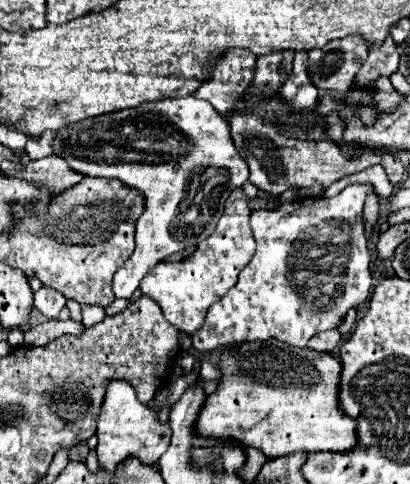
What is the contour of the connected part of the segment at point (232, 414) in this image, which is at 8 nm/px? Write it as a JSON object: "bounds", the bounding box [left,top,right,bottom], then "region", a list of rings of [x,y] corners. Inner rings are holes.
{"bounds":[196,341,358,457],"region":[[[252,341],[252,343],[244,343],[244,345],[238,345],[238,347],[232,347],[236,349],[236,355],[232,357],[230,351],[224,353],[222,357],[222,373],[224,373],[224,379],[218,387],[216,393],[208,395],[206,397],[206,403],[200,411],[200,417],[198,417],[198,423],[196,423],[196,435],[204,435],[204,437],[210,437],[210,439],[236,439],[238,443],[244,443],[244,445],[250,445],[250,447],[258,447],[262,449],[268,457],[282,457],[286,453],[294,453],[294,451],[306,451],[306,453],[318,453],[318,451],[334,451],[334,453],[348,453],[356,447],[358,443],[358,431],[356,431],[356,419],[350,419],[342,409],[340,409],[340,397],[338,397],[338,389],[340,389],[340,373],[342,373],[342,363],[330,355],[330,353],[316,353],[316,351],[310,351],[308,347],[290,347],[282,341]]]}

